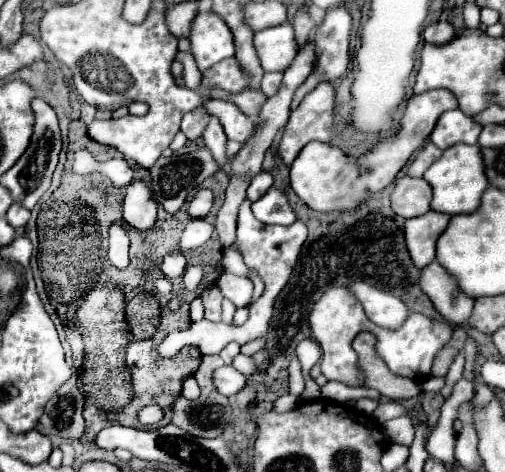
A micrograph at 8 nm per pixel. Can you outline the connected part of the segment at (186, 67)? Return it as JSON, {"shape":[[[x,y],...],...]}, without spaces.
{"shape":[[[178,52],[176,60],[183,65],[183,77],[185,86],[189,89],[196,89],[201,83],[201,72],[199,71],[194,57],[191,53]]]}

